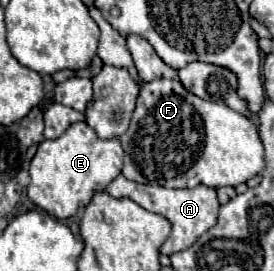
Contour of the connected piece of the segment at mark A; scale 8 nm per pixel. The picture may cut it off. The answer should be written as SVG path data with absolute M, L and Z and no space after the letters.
M119 175L115 181L111 181L107 185L105 191L115 199L127 197L127 199L135 201L139 207L143 207L151 213L163 215L171 223L171 235L165 239L165 243L161 247L163 255L171 255L175 251L183 251L183 249L191 247L197 241L197 237L201 237L217 221L219 203L217 203L215 189L205 187L205 185L197 185L195 189L165 189L165 187L133 183L133 181L127 181L123 175Z

